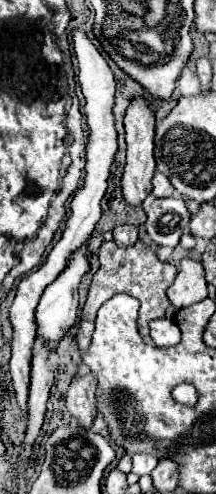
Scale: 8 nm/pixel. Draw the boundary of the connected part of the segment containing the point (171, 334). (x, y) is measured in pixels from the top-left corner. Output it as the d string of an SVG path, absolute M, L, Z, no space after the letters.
M162 318L150 322L150 338L158 348L170 348L180 342L180 328L174 320Z

